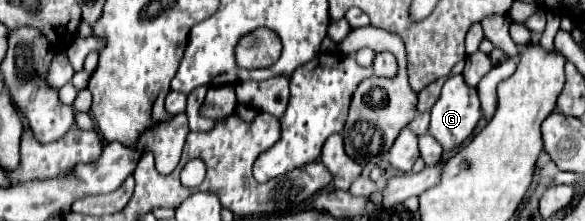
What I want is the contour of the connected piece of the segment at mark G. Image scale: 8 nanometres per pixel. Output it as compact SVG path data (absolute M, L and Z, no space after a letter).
M449 76L439 100L435 102L435 106L431 108L431 124L429 124L429 134L449 152L455 150L457 146L461 146L475 130L479 118L481 118L481 106L479 106L479 94L477 88L469 86L465 82L465 78L459 76Z

